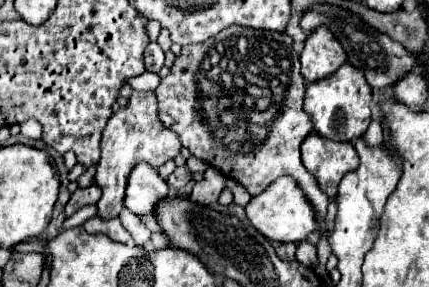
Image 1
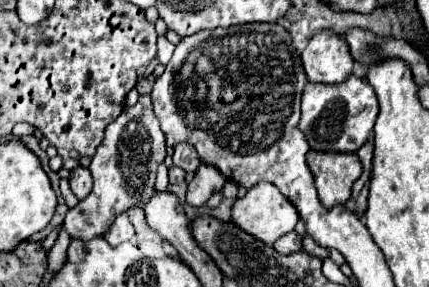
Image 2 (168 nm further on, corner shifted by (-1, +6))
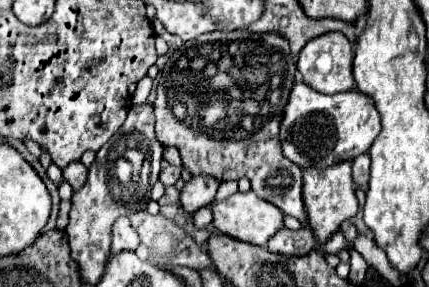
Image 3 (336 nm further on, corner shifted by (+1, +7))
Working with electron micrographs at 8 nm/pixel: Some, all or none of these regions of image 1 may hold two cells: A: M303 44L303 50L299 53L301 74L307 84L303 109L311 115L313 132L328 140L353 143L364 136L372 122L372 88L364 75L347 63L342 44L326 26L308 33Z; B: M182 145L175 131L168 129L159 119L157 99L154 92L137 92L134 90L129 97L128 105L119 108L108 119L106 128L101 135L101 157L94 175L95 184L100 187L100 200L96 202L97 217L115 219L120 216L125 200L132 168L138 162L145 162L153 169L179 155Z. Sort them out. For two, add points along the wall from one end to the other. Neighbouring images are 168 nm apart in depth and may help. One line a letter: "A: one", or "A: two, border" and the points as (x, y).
A: two, border (346, 63), (332, 74), (306, 83)
B: one

